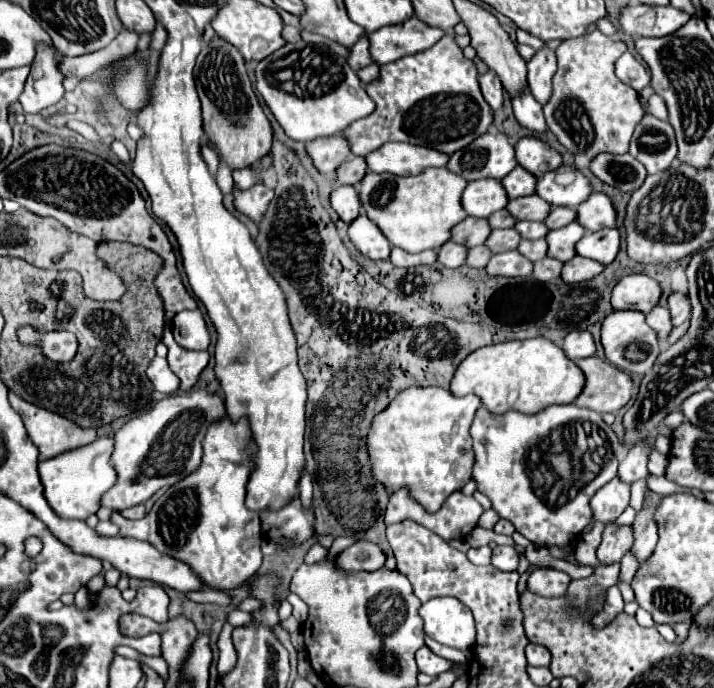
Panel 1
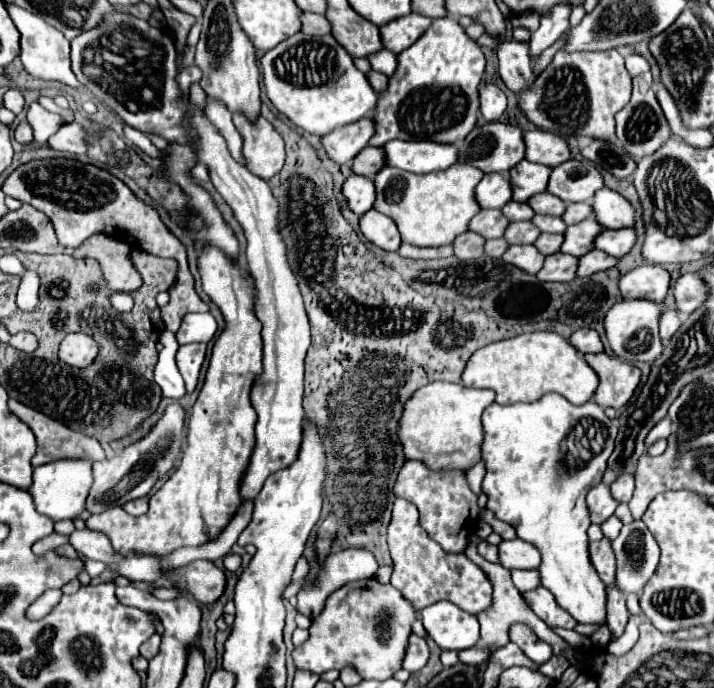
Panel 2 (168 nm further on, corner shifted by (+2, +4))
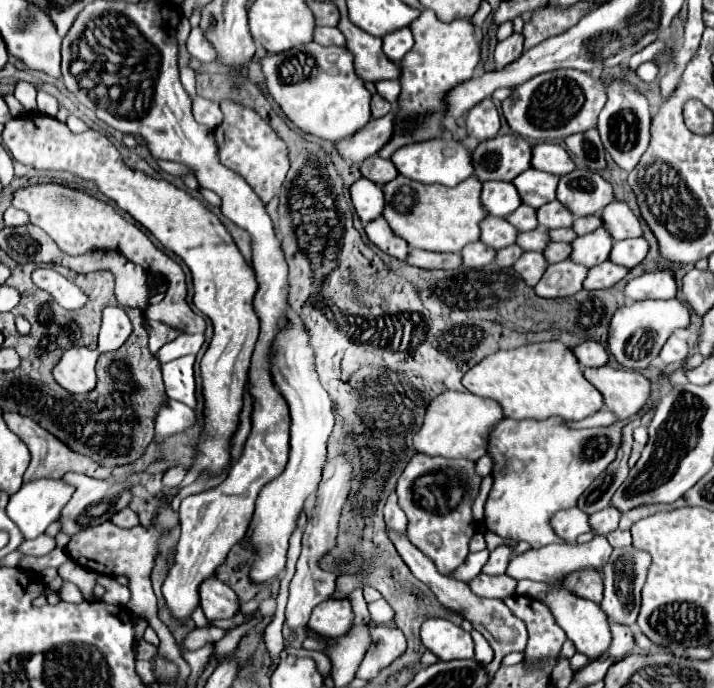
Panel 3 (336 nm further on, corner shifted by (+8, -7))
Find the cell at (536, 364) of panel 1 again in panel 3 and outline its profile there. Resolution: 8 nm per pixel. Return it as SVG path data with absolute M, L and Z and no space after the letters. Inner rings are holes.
M561 341L531 343L517 349L497 351L477 363L463 377L463 385L481 397L493 397L501 403L505 417L511 419L585 419L603 407L603 395L587 383L583 369L569 347Z

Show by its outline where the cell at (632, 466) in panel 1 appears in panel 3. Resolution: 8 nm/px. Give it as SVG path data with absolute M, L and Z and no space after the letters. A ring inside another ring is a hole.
M607 507L607 509L603 509L603 511L599 511L599 513L595 513L595 515L589 517L591 531L595 535L603 535L605 537L605 535L609 535L611 531L617 529L619 517L621 517L621 513L615 511L615 507Z

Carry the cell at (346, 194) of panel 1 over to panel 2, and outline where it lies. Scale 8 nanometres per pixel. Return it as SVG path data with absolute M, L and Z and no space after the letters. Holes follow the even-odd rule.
M349 176L343 184L343 196L349 204L349 208L361 216L367 210L371 210L373 200L375 200L375 188L373 188L373 180L371 178L363 178L363 176Z

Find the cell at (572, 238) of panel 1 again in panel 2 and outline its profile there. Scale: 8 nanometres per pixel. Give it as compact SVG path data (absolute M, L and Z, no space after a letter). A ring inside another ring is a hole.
M589 216L587 220L567 226L565 234L563 234L563 244L561 244L561 252L571 254L571 256L583 256L585 252L593 250L593 236L599 232L599 224L593 216Z

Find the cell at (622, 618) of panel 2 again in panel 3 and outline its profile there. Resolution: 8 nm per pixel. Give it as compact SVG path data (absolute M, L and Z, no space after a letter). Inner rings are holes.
M611 623L611 633L613 633L611 651L607 651L607 655L603 655L603 659L607 659L607 657L625 657L627 653L631 653L631 649L635 647L635 637L633 637L631 629L627 625ZM623 633L625 633L625 643L623 643Z

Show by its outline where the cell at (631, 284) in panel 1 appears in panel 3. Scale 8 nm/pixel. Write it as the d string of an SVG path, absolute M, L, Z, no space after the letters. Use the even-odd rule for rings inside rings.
M651 271L631 279L625 295L635 301L643 299L671 299L677 295L677 281L671 271Z

